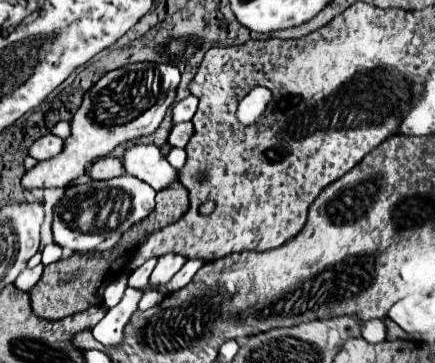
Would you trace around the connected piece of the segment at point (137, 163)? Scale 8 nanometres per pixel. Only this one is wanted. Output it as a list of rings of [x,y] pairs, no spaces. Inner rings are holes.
[[[140,144],[128,148],[122,162],[128,174],[148,182],[156,192],[180,180],[180,172],[172,168],[166,156],[160,152],[160,148],[152,144],[150,146]]]

